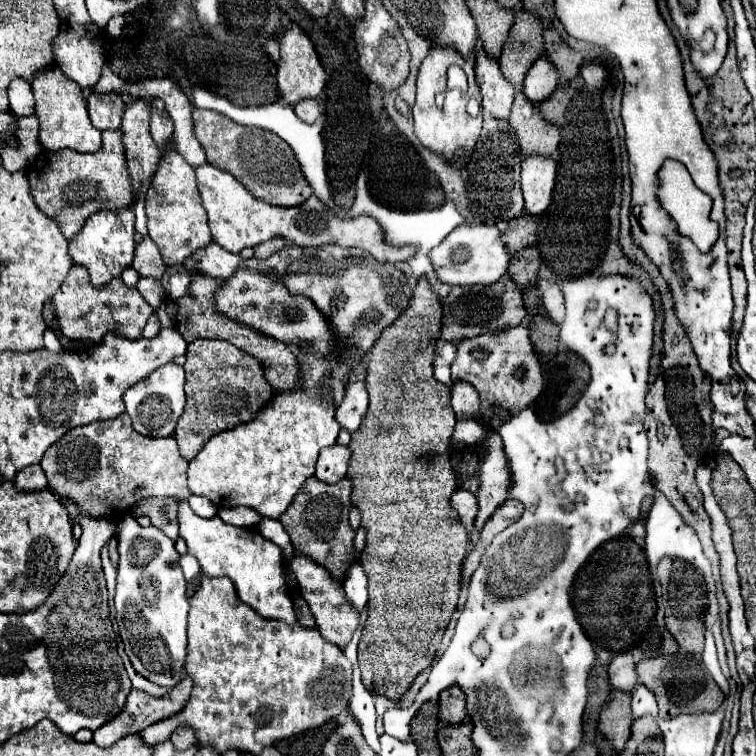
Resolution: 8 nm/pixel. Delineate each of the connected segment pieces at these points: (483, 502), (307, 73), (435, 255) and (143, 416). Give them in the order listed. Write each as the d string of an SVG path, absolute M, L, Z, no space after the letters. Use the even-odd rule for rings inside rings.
M490 433L484 441L484 459L480 465L480 491L478 491L478 517L476 529L480 531L490 515L508 499L508 467L504 445L498 433Z
M290 27L282 39L280 39L280 61L278 61L278 89L280 89L280 97L284 103L296 105L300 99L310 99L310 97L318 97L320 91L326 85L326 71L314 51L312 41L308 39L308 35L298 27Z
M460 225L456 227L436 249L432 249L432 265L436 267L438 279L450 285L490 285L500 279L510 267L510 253L502 241L502 231L494 225Z
M167 363L152 371L146 379L138 381L124 393L126 413L132 419L132 427L146 437L168 437L174 433L176 421L184 411L184 367L176 363Z

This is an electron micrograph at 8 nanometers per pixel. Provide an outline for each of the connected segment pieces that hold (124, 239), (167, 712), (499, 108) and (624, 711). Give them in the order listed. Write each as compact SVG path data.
M98 211L84 225L84 231L70 241L70 257L76 265L84 265L90 273L92 285L104 285L108 279L120 275L126 267L132 265L136 242L135 215L133 211Z
M184 675L184 679L182 679L166 697L158 697L158 699L152 697L152 695L148 695L148 693L144 693L144 691L132 689L130 695L128 695L128 701L126 701L124 711L122 711L120 715L116 715L116 719L112 719L110 723L106 723L106 725L102 725L100 729L96 729L92 741L94 741L98 747L110 747L110 745L114 745L118 739L122 739L122 737L126 737L126 735L140 733L140 731L144 731L144 727L148 727L148 725L152 725L152 723L158 723L158 721L168 719L168 717L174 717L176 713L180 713L180 707L186 705L186 701L188 701L188 697L190 697L190 691L192 691L192 685L194 685L194 683L192 683L192 677L190 677L190 675Z
M480 49L480 55L476 57L476 81L484 99L482 107L498 119L508 119L516 89L504 79L498 59L490 57L484 49Z
M614 691L612 697L602 705L598 729L614 745L616 751L622 751L630 739L632 711L630 711L630 693Z

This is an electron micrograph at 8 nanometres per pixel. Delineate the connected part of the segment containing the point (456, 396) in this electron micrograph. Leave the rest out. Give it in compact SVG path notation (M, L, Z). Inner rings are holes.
M460 379L460 381L452 383L450 405L458 419L474 419L480 409L480 395L470 383Z

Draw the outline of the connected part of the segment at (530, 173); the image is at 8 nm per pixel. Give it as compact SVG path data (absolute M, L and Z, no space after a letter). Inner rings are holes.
M530 155L522 161L522 191L526 211L530 215L542 213L552 199L556 183L556 161L544 155Z

